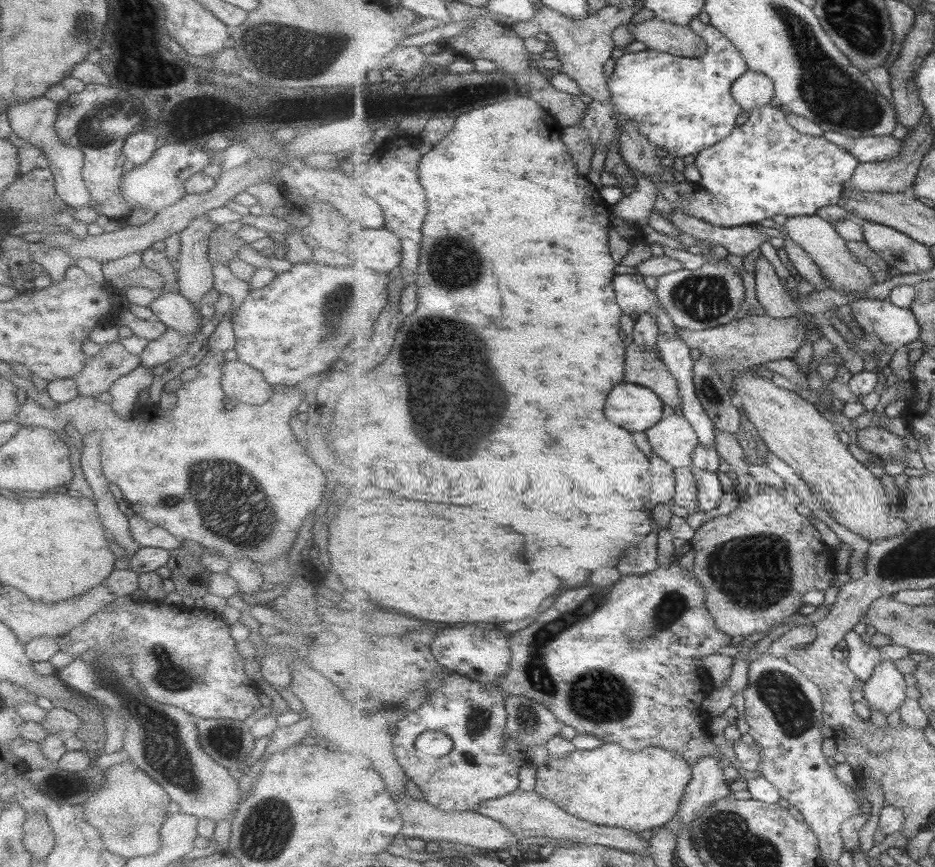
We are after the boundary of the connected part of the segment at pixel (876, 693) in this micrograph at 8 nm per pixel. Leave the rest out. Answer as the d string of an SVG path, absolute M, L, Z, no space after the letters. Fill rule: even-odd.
M886 659L876 667L876 672L870 677L870 680L864 687L864 697L870 702L872 710L880 710L888 716L896 710L902 708L902 704L908 700L908 682L904 672L900 671L898 664L894 660Z

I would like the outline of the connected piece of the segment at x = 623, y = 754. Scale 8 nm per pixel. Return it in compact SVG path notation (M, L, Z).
M616 742L605 744L602 748L597 748L596 750L583 751L578 749L576 752L572 752L568 758L554 758L554 756L548 755L548 760L546 760L544 764L536 766L536 768L538 770L536 790L542 796L559 804L566 812L577 816L579 819L596 823L597 825L627 828L636 832L650 830L650 828L656 830L667 826L669 822L677 819L678 812L680 812L680 808L682 808L682 800L684 800L684 796L686 796L686 790L689 790L689 784L693 782L693 766L690 765L690 761L680 755L680 753L664 747L648 747L642 751L628 751L622 744Z

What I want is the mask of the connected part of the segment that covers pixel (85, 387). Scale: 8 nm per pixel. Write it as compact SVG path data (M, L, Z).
M120 340L103 345L94 357L88 357L87 365L74 378L78 394L96 398L140 364L140 355L128 352Z

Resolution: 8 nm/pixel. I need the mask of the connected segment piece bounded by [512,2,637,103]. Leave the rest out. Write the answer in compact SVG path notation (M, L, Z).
M544 2L542 7L536 5L535 8L537 8L536 17L532 21L519 21L513 25L514 32L523 40L536 37L543 32L547 33L557 46L558 57L562 61L562 73L572 76L572 79L580 84L581 90L592 98L604 101L604 103L612 101L609 77L606 75L606 68L616 50L612 34L618 26L628 26L632 23L637 12L634 9L608 6L600 10L598 14L591 14L586 19L576 20L549 8Z

